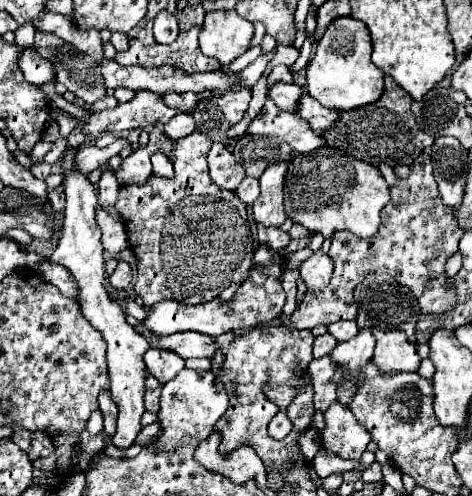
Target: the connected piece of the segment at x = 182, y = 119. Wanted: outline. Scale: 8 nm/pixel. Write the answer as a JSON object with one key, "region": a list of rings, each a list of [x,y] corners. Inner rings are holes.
{"region":[[[179,113],[177,117],[173,117],[173,119],[165,125],[165,129],[163,129],[163,133],[165,133],[169,139],[173,139],[173,141],[177,141],[177,139],[181,139],[181,137],[187,137],[187,135],[193,133],[193,131],[195,131],[195,121],[193,121],[193,117],[187,115],[187,113]]]}

